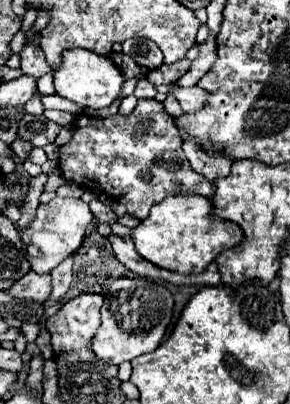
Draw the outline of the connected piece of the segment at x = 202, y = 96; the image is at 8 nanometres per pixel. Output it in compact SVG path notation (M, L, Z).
M176 86L176 88L172 88L170 94L176 96L176 100L180 102L184 112L198 112L198 110L202 110L206 106L208 98L210 98L210 92L200 88L200 86L192 86L192 88Z

